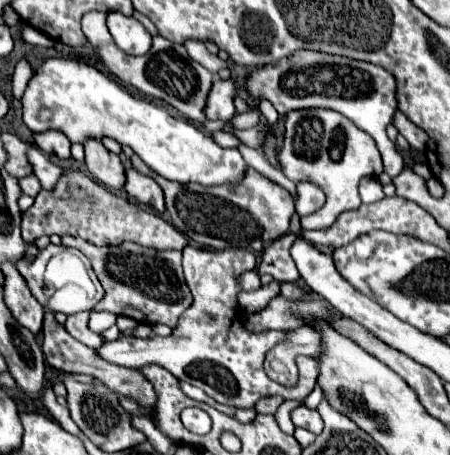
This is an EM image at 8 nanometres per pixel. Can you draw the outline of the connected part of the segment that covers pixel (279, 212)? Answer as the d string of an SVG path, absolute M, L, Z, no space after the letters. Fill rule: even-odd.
M136 154L130 158L132 166L150 176L160 184L166 196L166 210L172 218L172 224L186 234L192 242L200 246L210 246L216 250L224 248L250 248L250 242L254 238L260 238L262 242L274 242L282 234L290 230L290 218L294 214L292 208L292 196L286 188L272 182L264 174L256 172L254 168L248 168L246 178L238 186L212 186L204 188L198 184L176 184L168 182L166 178L154 174ZM248 214L252 216L252 228L248 228Z

